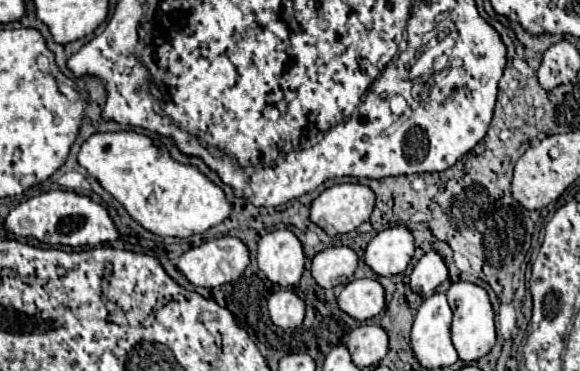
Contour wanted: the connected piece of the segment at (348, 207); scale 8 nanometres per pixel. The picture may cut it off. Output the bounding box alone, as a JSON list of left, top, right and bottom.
[310,184,376,236]

